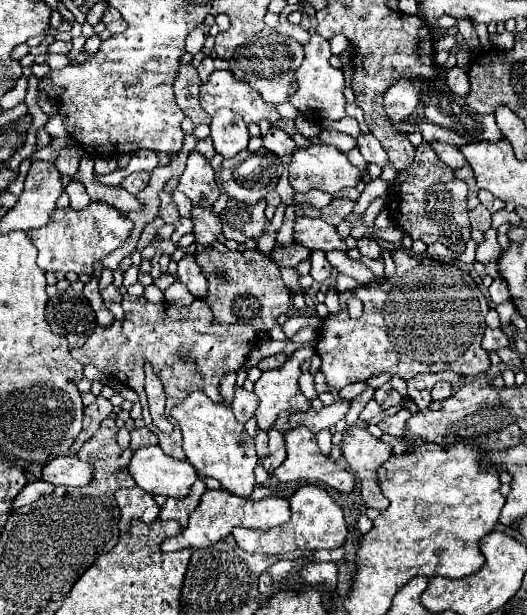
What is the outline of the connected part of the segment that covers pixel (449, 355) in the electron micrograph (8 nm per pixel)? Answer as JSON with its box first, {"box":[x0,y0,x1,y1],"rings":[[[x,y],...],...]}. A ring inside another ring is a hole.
{"box":[317,250,489,390],"rings":[[[403,250],[391,252],[393,262],[397,266],[397,272],[393,278],[387,278],[383,284],[371,282],[365,286],[359,286],[357,290],[339,294],[341,310],[339,314],[329,314],[319,332],[317,332],[317,354],[321,358],[321,372],[325,374],[325,380],[331,388],[341,390],[347,384],[353,382],[365,382],[367,378],[389,372],[397,374],[403,380],[411,380],[417,374],[427,372],[443,372],[453,370],[463,376],[477,376],[489,370],[489,354],[481,348],[481,338],[485,332],[485,316],[489,312],[489,302],[483,296],[483,292],[477,288],[473,278],[463,272],[457,266],[441,264],[427,256],[411,256]],[[355,296],[363,302],[365,310],[363,316],[357,320],[351,320],[347,314],[347,300]]]}

